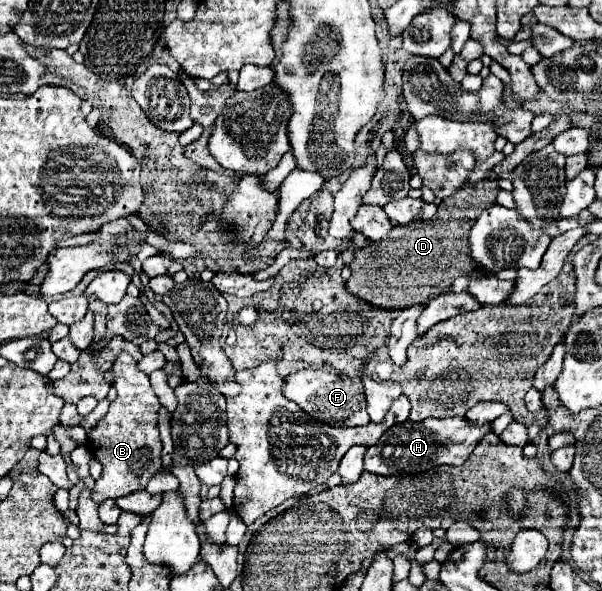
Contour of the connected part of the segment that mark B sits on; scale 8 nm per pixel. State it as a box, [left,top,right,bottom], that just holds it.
[86,353,162,503]

